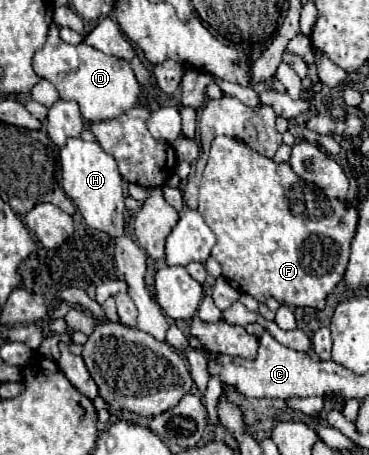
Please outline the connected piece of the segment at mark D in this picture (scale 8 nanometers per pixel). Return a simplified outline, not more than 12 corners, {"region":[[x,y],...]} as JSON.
{"region":[[51,24],[39,78],[89,122],[119,118],[141,84],[127,60],[63,42]]}

